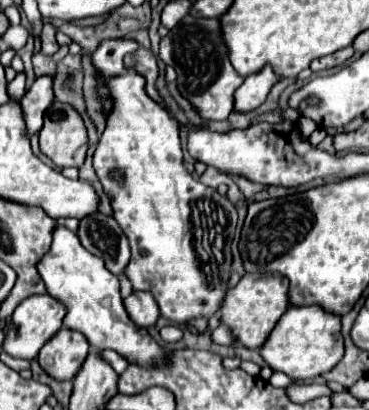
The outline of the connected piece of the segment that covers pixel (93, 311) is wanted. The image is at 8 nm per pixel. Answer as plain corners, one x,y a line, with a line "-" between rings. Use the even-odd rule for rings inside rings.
57,223
53,229
53,243
39,259
37,271
45,281
47,293
67,309
63,325
83,333
93,349
113,349
125,355
129,363
139,363
141,367
161,365
167,361
167,353
153,341
153,337
129,319
119,293
119,279
101,259
81,245
77,233

